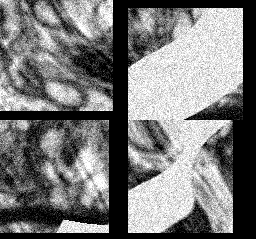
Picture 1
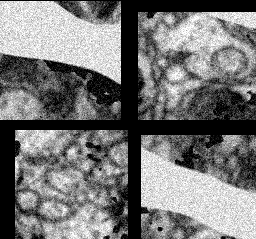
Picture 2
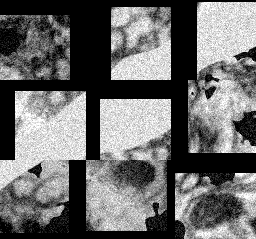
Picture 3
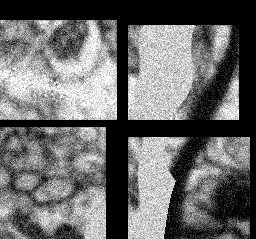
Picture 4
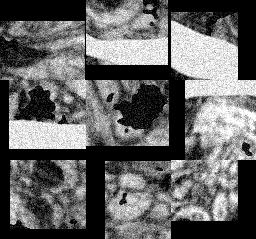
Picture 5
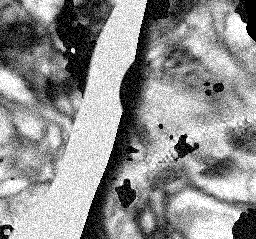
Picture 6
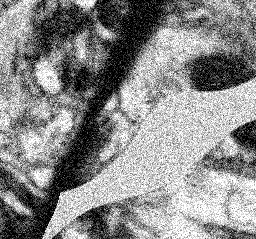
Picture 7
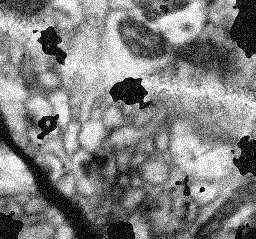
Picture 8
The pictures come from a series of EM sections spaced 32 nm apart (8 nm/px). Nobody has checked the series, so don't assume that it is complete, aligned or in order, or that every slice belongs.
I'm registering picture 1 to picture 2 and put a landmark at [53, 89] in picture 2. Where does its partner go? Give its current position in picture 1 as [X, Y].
[29, 191]

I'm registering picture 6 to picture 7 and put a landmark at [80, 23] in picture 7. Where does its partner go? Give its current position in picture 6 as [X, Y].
[39, 37]

